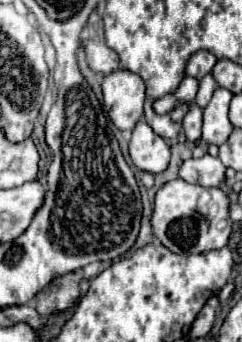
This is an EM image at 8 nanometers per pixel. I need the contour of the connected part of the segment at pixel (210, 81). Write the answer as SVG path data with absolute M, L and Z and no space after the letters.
M207 74L205 78L201 78L201 80L199 80L199 92L197 92L195 102L197 102L201 108L205 108L205 106L209 104L209 100L211 100L215 88L217 88L217 82L215 82L215 78L213 78L211 74Z

